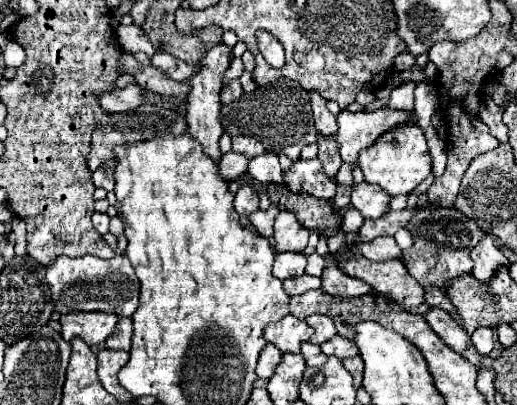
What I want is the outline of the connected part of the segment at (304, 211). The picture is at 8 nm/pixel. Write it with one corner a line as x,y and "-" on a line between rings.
269,184
267,196
279,210
295,212
299,224
303,224
307,230
333,236
341,226
341,218
333,214
333,200
317,200
305,192
289,192
285,184

